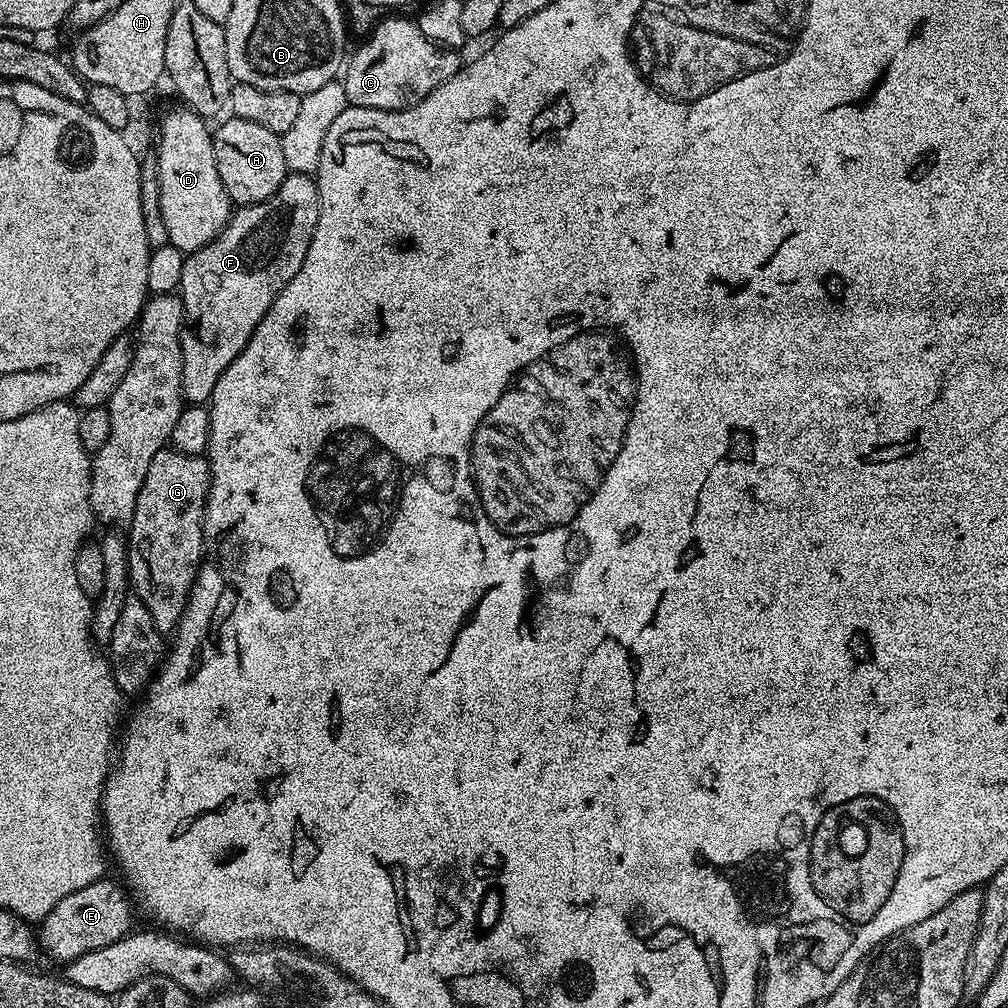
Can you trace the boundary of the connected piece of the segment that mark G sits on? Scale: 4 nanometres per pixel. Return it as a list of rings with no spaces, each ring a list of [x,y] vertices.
[[[165,446],[150,458],[150,470],[142,482],[132,522],[126,532],[128,546],[128,579],[131,591],[150,610],[154,626],[162,634],[172,634],[182,618],[196,580],[196,569],[204,554],[204,505],[208,502],[208,462],[204,456],[182,454]]]

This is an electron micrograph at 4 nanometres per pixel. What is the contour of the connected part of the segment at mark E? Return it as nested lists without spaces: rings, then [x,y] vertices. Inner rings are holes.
[[[101,878],[90,886],[82,886],[82,890],[74,890],[74,894],[66,894],[66,898],[62,898],[62,902],[58,902],[58,906],[54,906],[54,910],[50,910],[50,914],[39,921],[38,944],[41,949],[45,948],[54,959],[67,962],[82,958],[82,954],[90,954],[90,950],[102,950],[102,946],[110,946],[133,931],[133,901],[123,887],[120,889],[114,881],[108,879]]]

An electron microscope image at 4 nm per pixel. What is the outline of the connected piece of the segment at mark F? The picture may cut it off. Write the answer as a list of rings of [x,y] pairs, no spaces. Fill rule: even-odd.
[[[293,172],[274,195],[260,204],[237,207],[227,226],[212,241],[185,255],[178,295],[184,302],[184,329],[180,335],[182,390],[189,405],[211,401],[222,370],[238,358],[274,298],[302,270],[319,213],[315,179]]]

